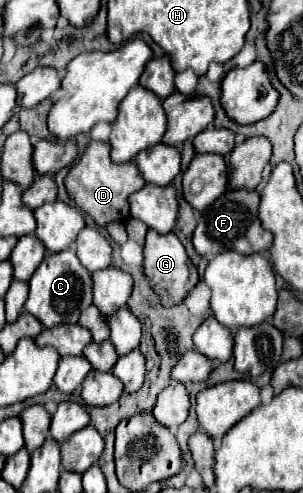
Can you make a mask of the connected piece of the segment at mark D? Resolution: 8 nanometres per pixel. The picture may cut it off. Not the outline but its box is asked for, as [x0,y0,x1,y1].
[65,140,145,226]

